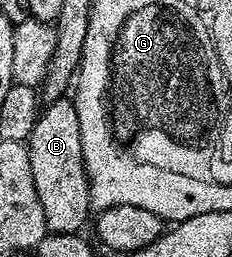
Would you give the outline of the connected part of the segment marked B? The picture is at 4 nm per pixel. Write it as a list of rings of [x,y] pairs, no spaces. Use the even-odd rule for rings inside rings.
[[[64,96],[55,102],[47,102],[40,109],[37,124],[25,145],[33,168],[33,188],[37,188],[37,200],[41,200],[48,231],[52,234],[80,233],[86,222],[88,225],[93,207],[87,169],[81,156],[81,124],[77,121],[74,101]]]

